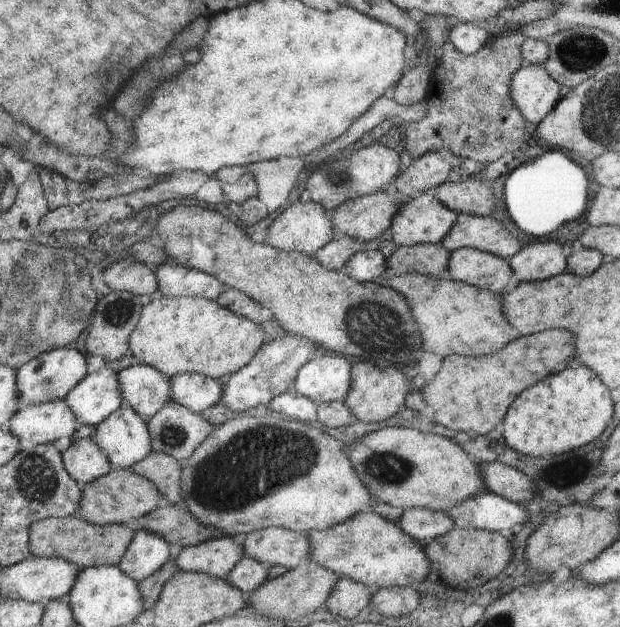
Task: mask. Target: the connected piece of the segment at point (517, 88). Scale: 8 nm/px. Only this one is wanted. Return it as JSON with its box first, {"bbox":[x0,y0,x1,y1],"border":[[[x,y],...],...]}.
{"bbox":[509,64,563,125],"border":[[[525,64],[511,73],[509,98],[521,116],[536,125],[558,103],[563,89],[548,77],[542,65]]]}

